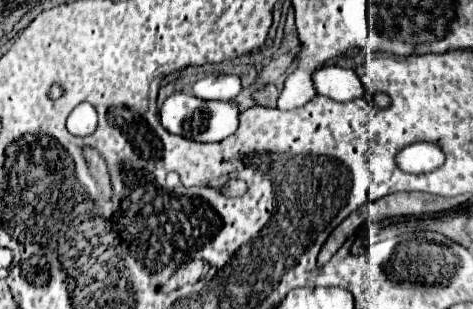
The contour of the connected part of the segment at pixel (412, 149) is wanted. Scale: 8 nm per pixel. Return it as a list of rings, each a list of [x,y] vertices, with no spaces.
[[[428,142],[410,144],[406,146],[406,150],[398,154],[398,166],[406,172],[428,172],[440,166],[442,160],[444,160],[442,150]]]

